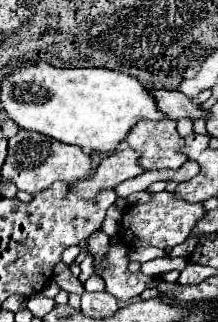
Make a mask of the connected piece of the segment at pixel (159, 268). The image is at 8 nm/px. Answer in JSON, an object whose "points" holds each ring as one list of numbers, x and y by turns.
{"points":[[162,256,162,258,156,258,156,260,150,260,150,262,144,262,142,264,142,272,148,274,148,276,162,276,170,270,182,270,186,266,186,258,172,258,172,256]]}

